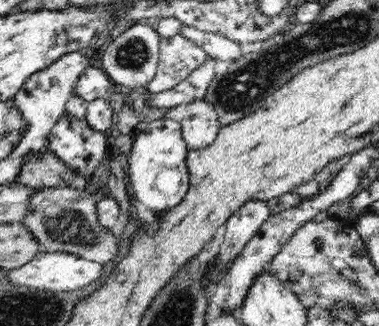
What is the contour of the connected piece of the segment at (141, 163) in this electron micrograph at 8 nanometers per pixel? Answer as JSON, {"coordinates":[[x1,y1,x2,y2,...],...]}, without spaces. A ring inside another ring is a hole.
{"coordinates":[[170,118,149,122,147,130,135,137,129,154,128,176,134,191,133,198,151,207,155,215,161,215,181,203,189,187,189,170,185,163,188,150,179,122]]}

